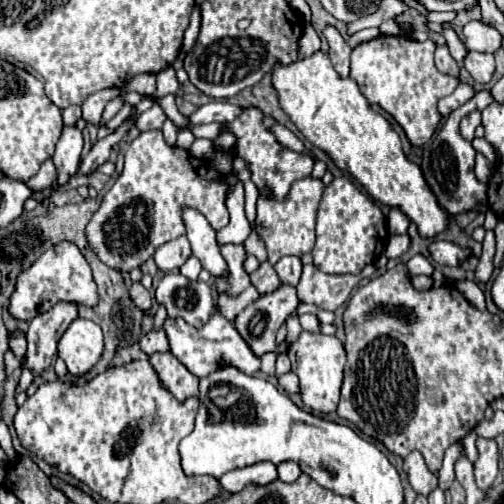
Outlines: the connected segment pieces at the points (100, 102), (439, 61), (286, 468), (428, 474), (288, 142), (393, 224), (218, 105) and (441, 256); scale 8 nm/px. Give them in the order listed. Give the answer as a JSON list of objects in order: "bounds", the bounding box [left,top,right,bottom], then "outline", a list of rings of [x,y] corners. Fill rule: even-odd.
[{"bounds":[83,88,123,124],"outline":[[[105,88],[105,90],[99,90],[95,94],[91,94],[85,102],[83,102],[83,120],[85,122],[91,122],[91,124],[99,124],[99,118],[101,118],[101,112],[105,108],[105,104],[113,98],[117,98],[119,94],[123,92],[123,88]]]},{"bounds":[435,46,461,78],"outline":[[[439,46],[439,48],[437,48],[437,52],[435,52],[435,66],[437,66],[437,70],[443,72],[443,74],[449,74],[449,76],[453,76],[453,78],[459,78],[461,66],[453,60],[453,56],[451,56],[449,50],[447,50],[447,46]]]},{"bounds":[277,462,303,482],"outline":[[[281,462],[277,466],[277,472],[279,472],[279,480],[283,482],[295,482],[303,474],[295,462]]]},{"bounds":[405,450,437,496],"outline":[[[413,450],[409,456],[405,456],[405,472],[417,494],[429,496],[429,492],[437,488],[437,476],[427,468],[421,452]]]},{"bounds":[273,124,305,152],"outline":[[[275,124],[273,132],[275,132],[277,140],[279,140],[281,144],[285,144],[287,148],[291,148],[291,150],[297,150],[297,152],[303,152],[303,150],[305,150],[303,142],[301,142],[301,140],[299,140],[299,138],[297,138],[293,132],[289,132],[285,126],[281,126],[281,124]]]},{"bounds":[387,208,411,234],"outline":[[[393,208],[389,212],[389,216],[387,216],[387,224],[389,224],[389,232],[391,234],[405,234],[409,224],[411,224],[411,220],[399,208]]]},{"bounds":[187,100,239,126],"outline":[[[213,100],[213,102],[203,104],[201,108],[197,108],[187,120],[189,120],[191,126],[209,124],[209,122],[225,122],[225,120],[233,120],[233,116],[237,116],[237,108],[239,106]]]},{"bounds":[429,240,471,266],"outline":[[[433,240],[429,244],[429,252],[437,264],[447,264],[447,266],[457,266],[461,260],[465,260],[467,254],[471,254],[471,250],[459,248],[457,244],[447,240]]]}]

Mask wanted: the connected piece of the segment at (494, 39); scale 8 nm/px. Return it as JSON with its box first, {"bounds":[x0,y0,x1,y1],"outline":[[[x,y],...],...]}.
{"bounds":[463,22,503,52],"outline":[[[469,22],[463,28],[465,34],[465,46],[469,50],[477,50],[477,52],[497,52],[501,48],[501,40],[503,36],[493,28],[487,26],[483,22]]]}

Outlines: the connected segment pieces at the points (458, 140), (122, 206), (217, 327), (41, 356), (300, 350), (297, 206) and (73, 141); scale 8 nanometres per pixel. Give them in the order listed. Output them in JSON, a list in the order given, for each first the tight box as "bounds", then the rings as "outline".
[{"bounds":[421,90,493,214],"outline":[[[485,90],[479,92],[477,96],[473,96],[473,100],[469,100],[461,108],[457,108],[457,112],[449,114],[449,118],[447,118],[445,126],[441,128],[441,132],[437,134],[437,138],[433,138],[427,144],[427,148],[423,150],[423,160],[421,160],[423,178],[425,178],[427,186],[431,188],[431,192],[435,194],[439,206],[449,214],[463,214],[467,210],[473,210],[477,204],[487,202],[487,186],[483,182],[479,182],[475,172],[473,172],[477,152],[465,138],[461,138],[459,120],[473,110],[487,108],[491,102],[493,102],[493,96]]]},{"bounds":[87,130,227,272],"outline":[[[161,130],[141,132],[125,150],[125,168],[119,176],[119,180],[113,184],[113,188],[105,194],[99,210],[93,214],[87,236],[89,244],[93,244],[93,250],[97,252],[99,260],[105,262],[111,268],[117,268],[121,272],[129,272],[137,266],[141,266],[147,258],[153,256],[157,246],[185,234],[185,226],[181,222],[181,206],[197,208],[209,224],[219,230],[221,226],[227,226],[227,208],[225,208],[225,190],[227,186],[221,180],[221,174],[211,166],[207,158],[191,158],[191,154],[183,148],[167,146]]]},{"bounds":[165,314,261,378],"outline":[[[215,314],[203,328],[193,328],[181,318],[167,320],[165,322],[165,332],[169,336],[171,354],[175,354],[199,378],[207,376],[221,362],[233,364],[235,368],[243,370],[245,374],[255,374],[255,372],[261,370],[261,358],[253,354],[253,350],[243,340],[243,336],[237,332],[237,328],[229,320],[223,320],[221,314]]]},{"bounds":[21,304,77,378],"outline":[[[57,304],[57,308],[51,308],[49,312],[33,318],[25,334],[27,356],[21,368],[31,370],[35,378],[41,376],[51,366],[57,352],[57,344],[75,318],[77,308],[73,308],[73,304]]]},{"bounds":[289,332,347,414],"outline":[[[301,332],[301,336],[289,346],[289,360],[293,364],[293,372],[299,376],[301,398],[305,406],[319,410],[323,414],[335,412],[337,402],[339,402],[341,380],[343,380],[343,366],[347,360],[343,342],[337,336]]]},{"bounds":[257,178,325,264],"outline":[[[303,178],[293,184],[289,192],[289,200],[285,202],[275,202],[265,196],[259,196],[257,200],[257,230],[259,236],[263,238],[269,254],[269,262],[275,264],[281,256],[295,254],[301,256],[305,252],[313,250],[315,244],[315,218],[317,218],[317,208],[321,202],[321,194],[325,190],[325,184],[319,178]]]},{"bounds":[53,126,83,186],"outline":[[[65,126],[63,134],[57,142],[57,150],[53,154],[53,162],[57,168],[57,178],[55,186],[63,186],[71,180],[71,176],[79,168],[79,158],[81,158],[81,148],[83,148],[83,136],[77,126]]]}]

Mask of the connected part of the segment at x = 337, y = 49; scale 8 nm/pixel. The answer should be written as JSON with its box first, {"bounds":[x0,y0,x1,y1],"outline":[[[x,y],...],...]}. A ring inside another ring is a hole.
{"bounds":[323,24,351,78],"outline":[[[331,24],[325,26],[323,30],[327,42],[329,42],[329,58],[331,58],[331,64],[333,68],[343,76],[347,78],[349,76],[349,52],[351,52],[351,46],[343,40],[343,36],[339,34],[339,30]]]}

